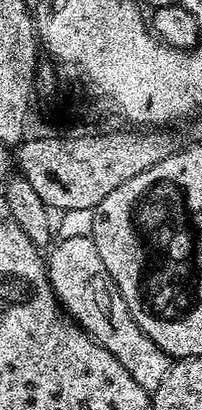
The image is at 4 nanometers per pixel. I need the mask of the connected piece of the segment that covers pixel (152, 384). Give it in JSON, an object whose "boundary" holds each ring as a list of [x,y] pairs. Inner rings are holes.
{"boundary":[[[91,236],[60,238],[51,248],[52,253],[46,256],[48,283],[52,285],[52,291],[66,309],[67,315],[88,335],[106,346],[106,350],[110,350],[110,354],[114,354],[114,358],[118,358],[118,362],[130,370],[130,376],[134,382],[138,382],[138,386],[142,386],[149,394],[156,392],[158,386],[162,386],[162,378],[166,378],[172,369],[173,357],[167,356],[138,326],[118,286],[110,278]]]}

